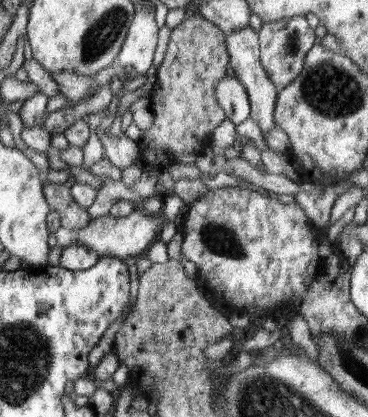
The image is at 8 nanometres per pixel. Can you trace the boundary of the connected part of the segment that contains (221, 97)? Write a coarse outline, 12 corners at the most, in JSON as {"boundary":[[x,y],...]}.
{"boundary":[[223,77],[215,99],[235,127],[251,105],[237,77]]}

